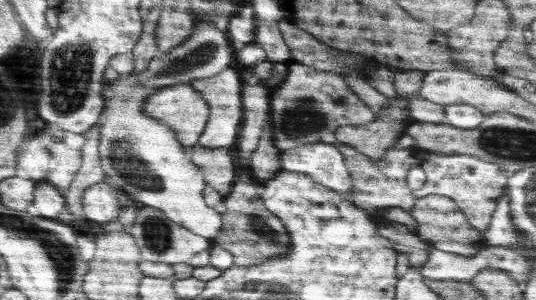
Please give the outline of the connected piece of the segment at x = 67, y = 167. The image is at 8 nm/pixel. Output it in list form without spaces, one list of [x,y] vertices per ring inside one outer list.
[[[53,143],[48,146],[48,151],[51,153],[51,166],[44,181],[64,193],[80,169],[83,156],[80,150],[74,151],[64,143]]]

